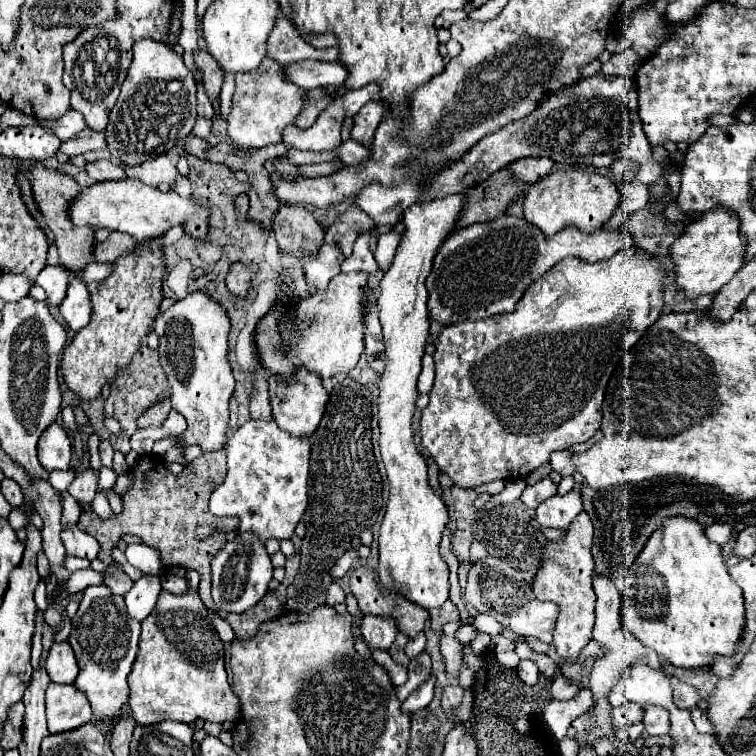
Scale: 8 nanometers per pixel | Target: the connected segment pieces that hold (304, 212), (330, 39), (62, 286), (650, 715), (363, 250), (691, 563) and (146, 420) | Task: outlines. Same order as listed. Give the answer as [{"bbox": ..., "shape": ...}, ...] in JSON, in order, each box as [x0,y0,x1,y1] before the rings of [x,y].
[{"bbox":[272,205,324,259],"shape":[[[282,205],[274,217],[272,231],[278,247],[296,259],[318,253],[324,241],[322,227],[304,205]]]},{"bbox":[304,35,336,49],"shape":[[[306,35],[304,37],[310,45],[318,47],[318,49],[326,49],[326,47],[336,47],[336,37],[334,35]]]},{"bbox":[36,265,70,305],"shape":[[[46,265],[38,275],[36,283],[46,291],[50,305],[60,305],[66,297],[66,287],[70,281],[70,271],[62,265]]]},{"bbox":[644,705,670,735],"shape":[[[644,705],[644,727],[648,735],[668,735],[670,731],[670,719],[668,711],[658,705]]]},{"bbox":[342,225,393,273],"shape":[[[383,225],[376,226],[374,231],[368,231],[364,235],[360,235],[354,243],[354,251],[350,257],[344,259],[342,263],[342,273],[350,273],[350,271],[366,271],[366,273],[374,273],[378,269],[378,263],[370,251],[370,240],[378,238],[378,233],[388,233],[393,226]]]},{"bbox":[620,517,746,671],"shape":[[[668,517],[650,535],[646,549],[638,555],[630,569],[630,579],[626,579],[624,587],[620,587],[620,595],[624,629],[674,667],[690,671],[706,669],[714,663],[716,655],[734,655],[738,643],[742,641],[746,625],[742,589],[730,579],[720,545],[708,541],[702,525],[688,521],[686,517]]]},{"bbox":[138,401,172,427],"shape":[[[160,401],[158,405],[154,405],[154,409],[150,409],[150,413],[146,413],[146,417],[142,417],[142,421],[138,421],[138,425],[144,427],[160,427],[168,414],[172,410],[170,401]]]}]

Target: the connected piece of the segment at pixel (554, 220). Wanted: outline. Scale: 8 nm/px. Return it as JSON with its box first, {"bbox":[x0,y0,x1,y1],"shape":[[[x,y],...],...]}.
{"bbox":[524,171,620,237],"shape":[[[556,171],[530,187],[524,199],[524,217],[540,227],[546,237],[566,225],[576,225],[580,231],[594,231],[610,219],[620,199],[618,187],[608,177],[584,171]]]}

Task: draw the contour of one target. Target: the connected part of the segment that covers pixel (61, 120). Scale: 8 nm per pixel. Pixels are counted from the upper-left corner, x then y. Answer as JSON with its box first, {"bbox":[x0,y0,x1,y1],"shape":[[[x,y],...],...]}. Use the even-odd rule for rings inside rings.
{"bbox":[36,109,86,141],"shape":[[[70,109],[68,113],[64,113],[64,115],[58,117],[58,119],[50,119],[50,121],[36,119],[36,123],[38,123],[40,127],[46,127],[48,131],[56,133],[56,137],[58,137],[60,141],[68,141],[70,137],[76,137],[76,135],[86,127],[86,123],[82,121],[82,113],[78,113],[78,111],[74,111],[74,109]]]}

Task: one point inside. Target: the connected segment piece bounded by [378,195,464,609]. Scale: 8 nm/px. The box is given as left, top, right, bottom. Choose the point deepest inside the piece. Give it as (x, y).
(410, 534)

